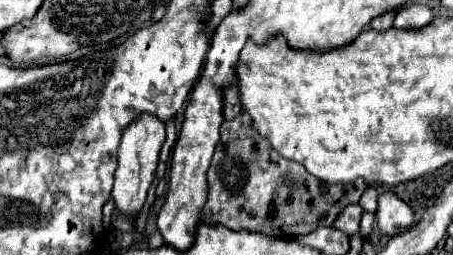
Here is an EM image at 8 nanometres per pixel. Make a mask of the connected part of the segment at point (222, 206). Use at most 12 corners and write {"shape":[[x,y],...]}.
{"shape":[[226,120],[202,222],[262,234],[332,226],[368,184],[326,184]]}

